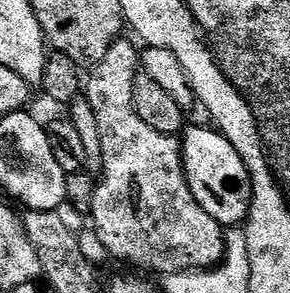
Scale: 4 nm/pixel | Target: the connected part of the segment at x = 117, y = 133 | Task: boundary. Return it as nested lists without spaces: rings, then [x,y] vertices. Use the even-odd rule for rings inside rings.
[[[126,41],[114,42],[112,48],[104,56],[104,60],[98,66],[93,67],[91,74],[94,75],[91,78],[89,75],[84,82],[84,97],[92,104],[92,112],[96,112],[96,124],[100,124],[100,148],[102,149],[102,172],[100,181],[94,188],[92,233],[100,240],[100,244],[104,244],[106,253],[111,259],[127,262],[128,265],[135,266],[138,270],[147,270],[150,274],[165,276],[167,274],[189,274],[192,270],[211,269],[219,265],[226,257],[226,230],[216,220],[212,220],[212,216],[208,216],[208,212],[204,212],[204,208],[200,208],[200,204],[196,204],[196,196],[192,196],[192,188],[188,188],[188,180],[182,167],[182,147],[179,139],[148,128],[148,124],[144,124],[144,120],[140,120],[140,116],[136,116],[136,108],[132,104],[132,84],[135,76],[140,72],[140,50],[139,47],[136,48],[132,43]]]

